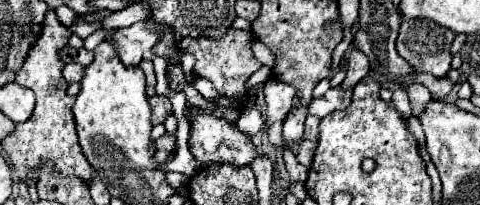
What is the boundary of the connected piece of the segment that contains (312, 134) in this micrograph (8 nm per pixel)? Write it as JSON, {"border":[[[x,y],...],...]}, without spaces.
{"border":[[[310,114],[307,115],[304,132],[305,140],[312,140],[313,142],[317,142],[319,135],[319,123],[319,117]]]}

